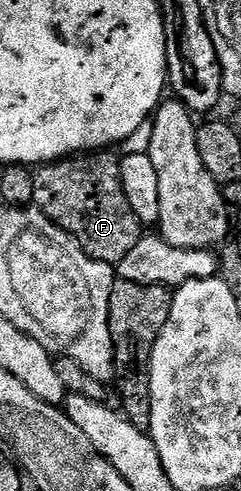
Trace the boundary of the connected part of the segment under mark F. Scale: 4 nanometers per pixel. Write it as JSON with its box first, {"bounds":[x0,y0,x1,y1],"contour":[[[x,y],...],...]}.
{"bounds":[33,149,141,265],"contour":[[[111,149],[80,153],[34,168],[33,204],[81,245],[89,257],[117,265],[137,245],[141,224],[121,185],[120,156]]]}

